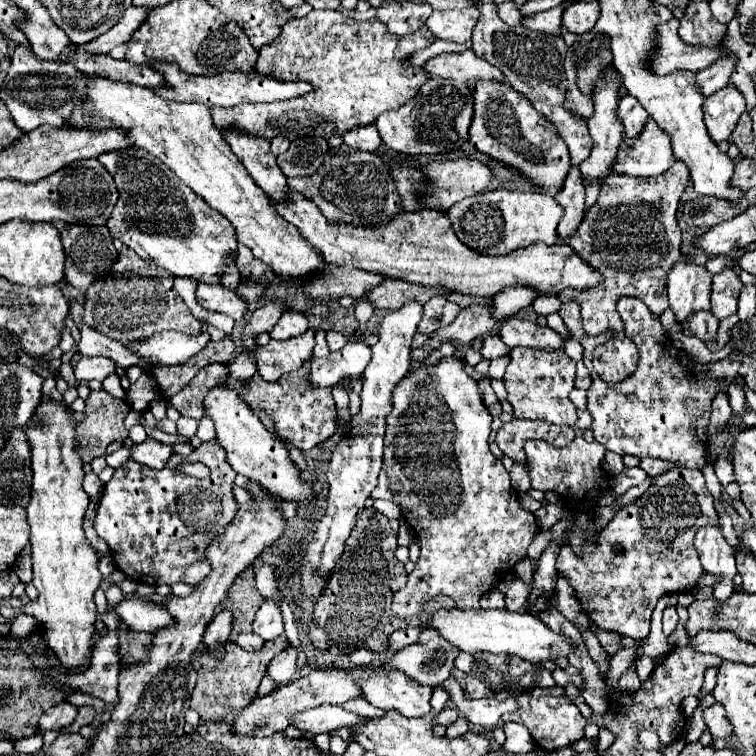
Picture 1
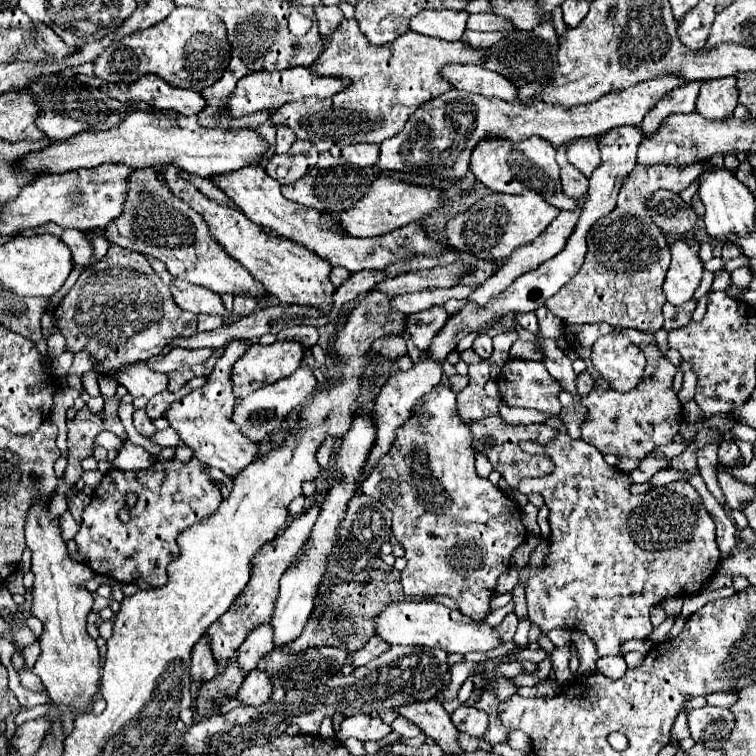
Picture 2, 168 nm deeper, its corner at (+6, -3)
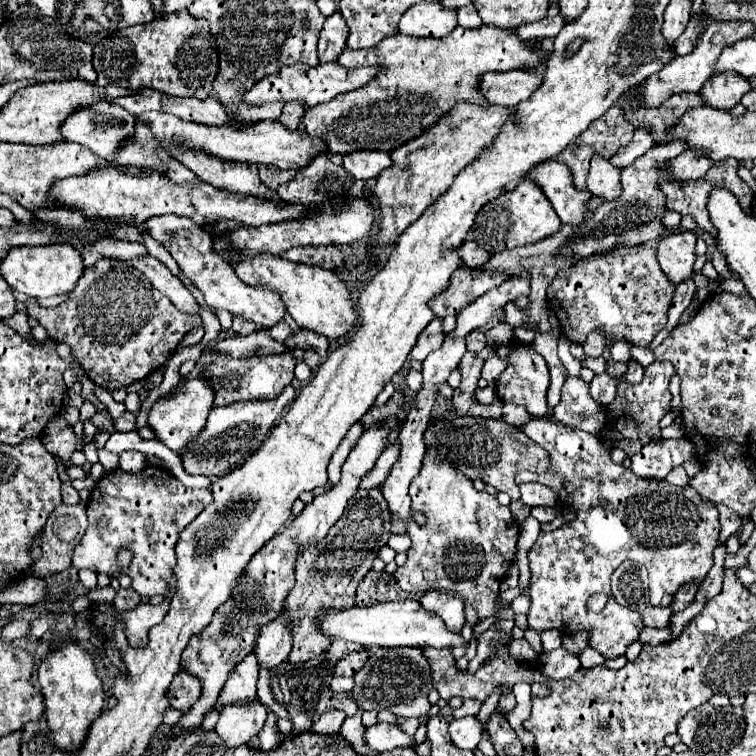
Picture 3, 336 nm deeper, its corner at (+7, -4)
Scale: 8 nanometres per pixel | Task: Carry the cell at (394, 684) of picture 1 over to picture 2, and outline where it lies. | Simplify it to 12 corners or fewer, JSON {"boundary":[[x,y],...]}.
{"boundary":[[434,699],[396,711],[446,755],[464,753],[450,715]]}

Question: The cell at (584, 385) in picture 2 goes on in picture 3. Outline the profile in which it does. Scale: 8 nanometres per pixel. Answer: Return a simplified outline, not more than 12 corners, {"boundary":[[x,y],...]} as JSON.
{"boundary":[[595,374],[589,384],[593,400],[607,406],[615,398],[615,380]]}

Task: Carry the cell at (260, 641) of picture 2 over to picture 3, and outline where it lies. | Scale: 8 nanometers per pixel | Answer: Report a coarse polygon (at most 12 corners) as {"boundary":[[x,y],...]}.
{"boundary":[[257,654],[233,668],[215,708],[257,698]]}

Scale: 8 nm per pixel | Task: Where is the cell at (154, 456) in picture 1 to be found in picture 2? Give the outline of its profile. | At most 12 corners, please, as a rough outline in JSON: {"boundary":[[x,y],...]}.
{"boundary":[[130,441],[122,445],[114,467],[124,471],[146,469],[156,459]]}

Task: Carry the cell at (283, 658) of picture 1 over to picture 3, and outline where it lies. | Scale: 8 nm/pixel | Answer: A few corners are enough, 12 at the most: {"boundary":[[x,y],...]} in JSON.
{"boundary":[[267,708],[221,710],[215,730],[225,746],[247,744],[263,728]]}

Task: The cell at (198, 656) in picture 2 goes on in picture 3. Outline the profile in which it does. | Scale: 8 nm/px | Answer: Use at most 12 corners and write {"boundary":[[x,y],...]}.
{"boundary":[[181,670],[169,686],[171,706],[187,712],[201,698],[201,680]]}

